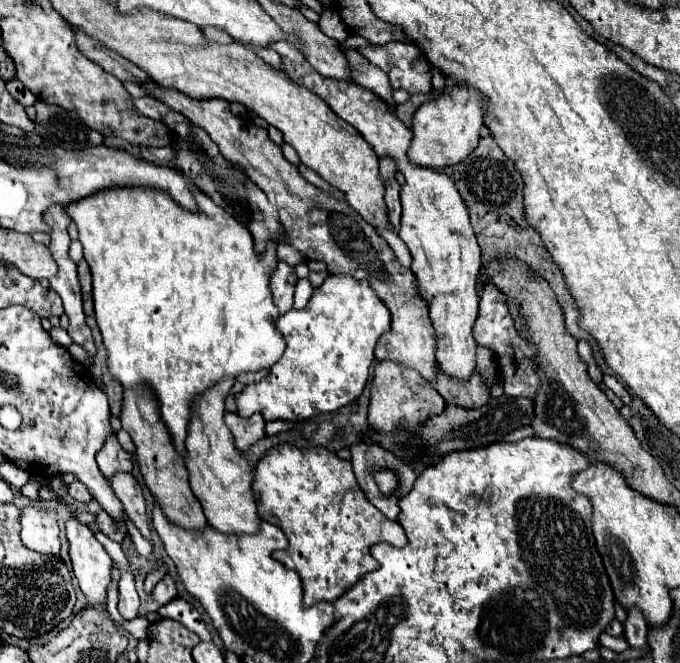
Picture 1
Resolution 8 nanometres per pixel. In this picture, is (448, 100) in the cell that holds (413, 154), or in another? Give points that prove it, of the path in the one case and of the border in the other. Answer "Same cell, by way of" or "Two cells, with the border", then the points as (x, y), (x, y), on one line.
Same cell, by way of (444, 127)

